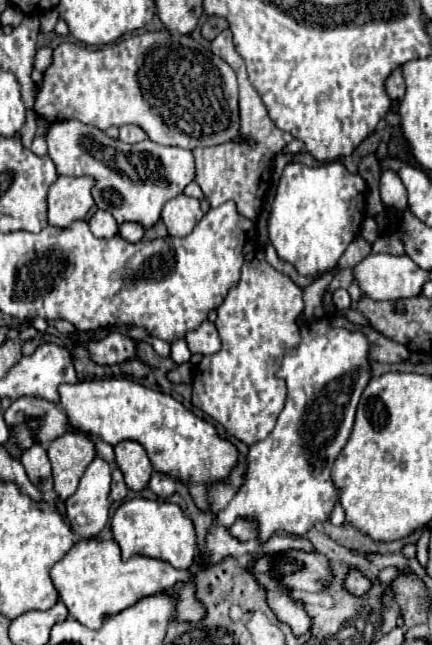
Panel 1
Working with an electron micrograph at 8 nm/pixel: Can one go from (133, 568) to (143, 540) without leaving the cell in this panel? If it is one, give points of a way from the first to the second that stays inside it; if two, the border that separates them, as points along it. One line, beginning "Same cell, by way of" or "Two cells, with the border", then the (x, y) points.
Two cells, with the border (113, 540), (120, 546), (121, 558), (124, 561), (134, 557), (134, 555), (143, 555), (144, 557), (165, 561), (176, 568)

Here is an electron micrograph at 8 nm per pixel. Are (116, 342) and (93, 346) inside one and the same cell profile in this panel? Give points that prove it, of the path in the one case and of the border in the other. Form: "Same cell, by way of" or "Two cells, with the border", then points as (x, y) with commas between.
Same cell, by way of (116, 341), (109, 341)

